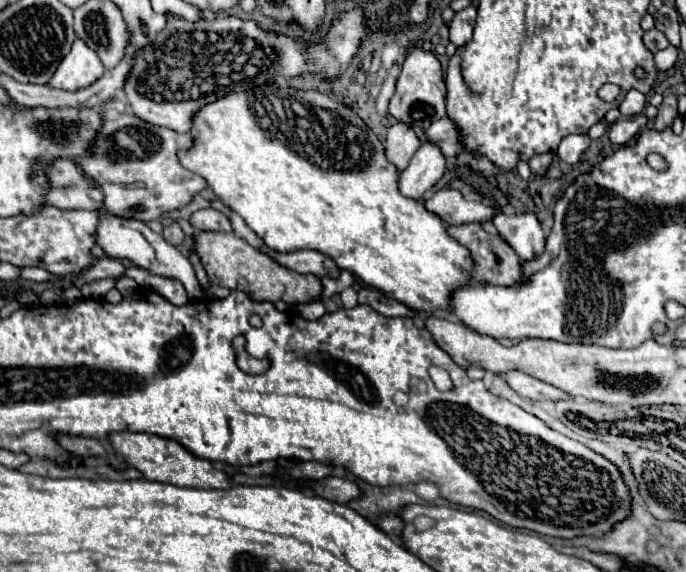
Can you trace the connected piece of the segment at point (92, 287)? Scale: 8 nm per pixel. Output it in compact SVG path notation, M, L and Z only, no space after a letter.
M117 278L89 282L81 288L81 294L83 294L83 298L103 298L107 294L107 290L111 290L115 286L115 282L117 282Z

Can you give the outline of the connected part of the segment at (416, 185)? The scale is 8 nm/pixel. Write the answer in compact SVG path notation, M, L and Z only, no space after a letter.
M423 142L417 154L411 158L407 170L401 172L399 190L407 198L419 198L425 190L435 186L447 170L447 160L441 148L433 142Z

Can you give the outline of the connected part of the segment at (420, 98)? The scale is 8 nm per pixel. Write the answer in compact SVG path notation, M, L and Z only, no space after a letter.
M415 48L407 54L407 60L403 64L403 70L397 78L397 90L389 102L389 112L399 122L411 126L415 132L423 134L433 122L447 116L445 112L445 82L443 82L443 70L441 62L435 54L423 52L421 48Z

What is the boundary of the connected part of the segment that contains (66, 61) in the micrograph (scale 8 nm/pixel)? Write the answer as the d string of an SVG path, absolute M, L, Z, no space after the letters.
M75 40L71 52L63 58L59 64L55 76L51 78L49 86L51 88L61 88L61 90L79 90L83 86L89 86L91 82L99 80L103 76L105 68L95 54L83 40Z

